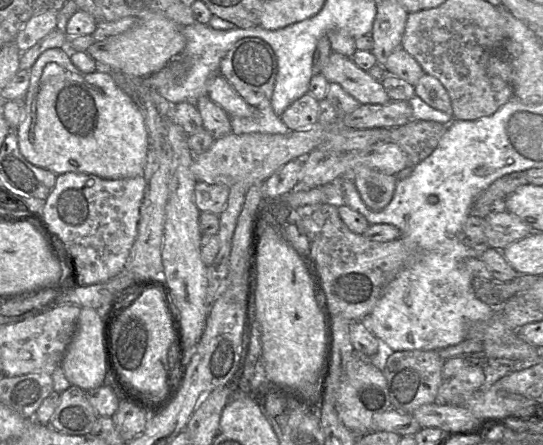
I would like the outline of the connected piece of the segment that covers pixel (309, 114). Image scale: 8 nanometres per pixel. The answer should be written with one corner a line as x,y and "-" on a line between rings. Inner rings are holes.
305,94
292,103
281,115
290,131
307,130
319,121
319,101

